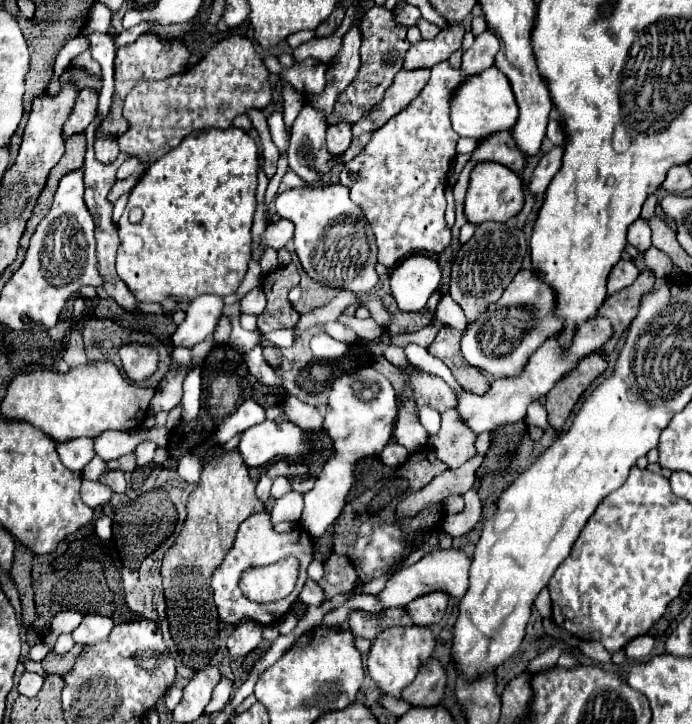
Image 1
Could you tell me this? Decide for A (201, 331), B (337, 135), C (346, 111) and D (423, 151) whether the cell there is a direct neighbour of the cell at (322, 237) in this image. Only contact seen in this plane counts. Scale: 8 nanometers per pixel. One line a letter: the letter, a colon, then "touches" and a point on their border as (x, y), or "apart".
A: apart
B: apart
C: apart
D: touches (365, 217)

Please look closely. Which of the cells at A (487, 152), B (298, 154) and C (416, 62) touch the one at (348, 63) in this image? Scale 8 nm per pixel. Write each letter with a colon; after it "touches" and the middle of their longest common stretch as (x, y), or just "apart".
A: apart
B: touches (312, 104)
C: apart

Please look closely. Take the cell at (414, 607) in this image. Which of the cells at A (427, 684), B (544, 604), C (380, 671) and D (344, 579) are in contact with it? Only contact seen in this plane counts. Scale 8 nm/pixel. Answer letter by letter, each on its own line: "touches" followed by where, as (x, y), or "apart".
A: apart
B: apart
C: touches (421, 625)
D: apart

